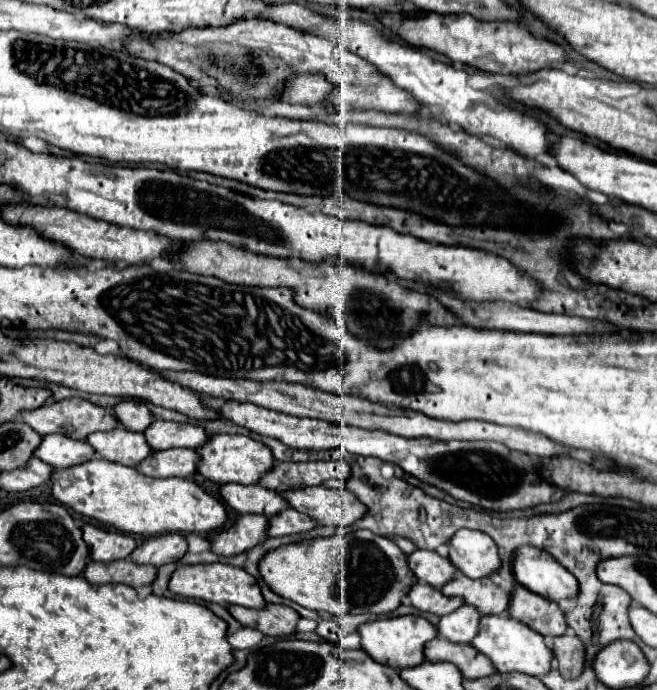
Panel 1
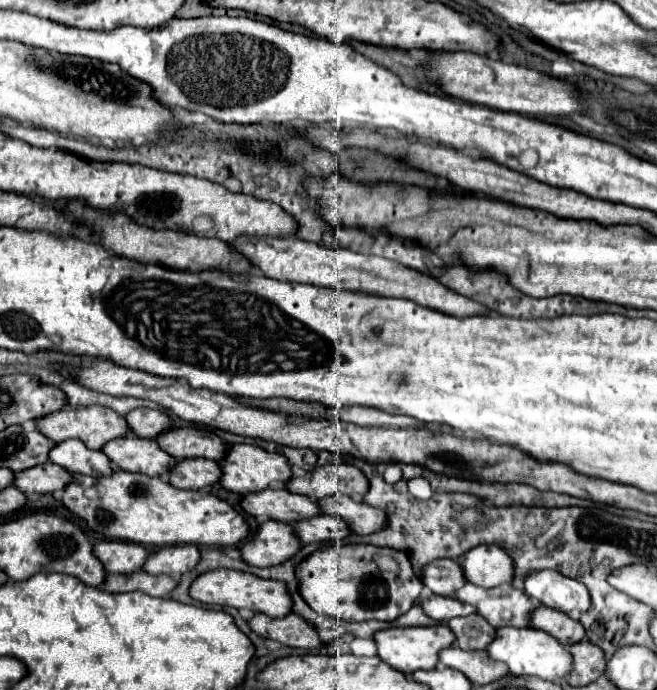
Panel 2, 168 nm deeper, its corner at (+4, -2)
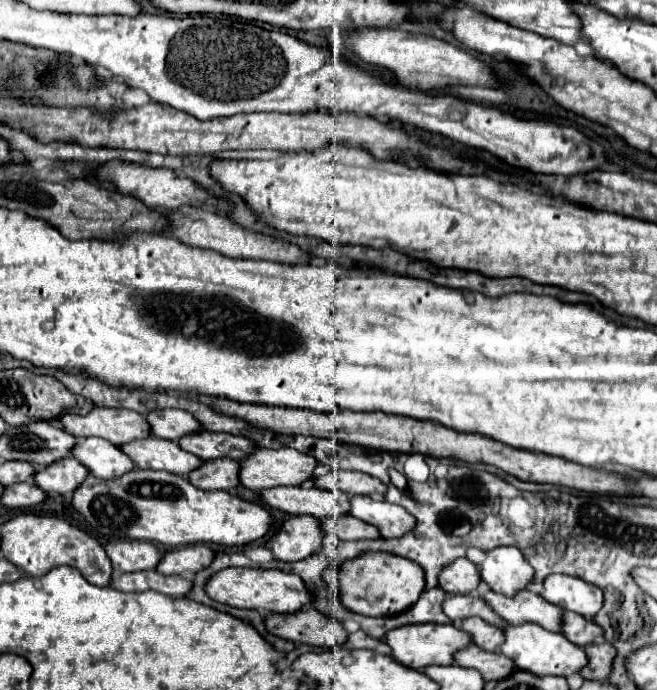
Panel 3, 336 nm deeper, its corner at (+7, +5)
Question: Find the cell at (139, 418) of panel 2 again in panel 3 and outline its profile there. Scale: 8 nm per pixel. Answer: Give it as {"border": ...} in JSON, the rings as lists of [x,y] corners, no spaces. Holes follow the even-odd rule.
{"border":[[[151,410],[147,414],[147,422],[151,426],[151,436],[165,438],[165,440],[179,440],[185,434],[197,432],[201,424],[185,410]]]}

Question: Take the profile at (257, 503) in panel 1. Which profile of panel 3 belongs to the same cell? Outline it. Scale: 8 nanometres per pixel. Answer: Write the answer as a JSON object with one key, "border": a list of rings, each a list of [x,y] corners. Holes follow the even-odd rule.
{"border":[[[309,484],[301,486],[277,486],[261,490],[261,502],[269,508],[287,514],[309,514],[315,518],[349,514],[349,496],[343,492],[317,490]]]}

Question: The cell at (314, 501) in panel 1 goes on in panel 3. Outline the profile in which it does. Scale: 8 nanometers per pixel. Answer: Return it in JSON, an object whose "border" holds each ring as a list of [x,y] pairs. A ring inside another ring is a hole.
{"border":[[[353,496],[351,498],[351,514],[361,518],[367,524],[373,524],[381,538],[399,538],[413,530],[413,516],[397,504],[389,504],[385,500],[373,500],[369,496]]]}

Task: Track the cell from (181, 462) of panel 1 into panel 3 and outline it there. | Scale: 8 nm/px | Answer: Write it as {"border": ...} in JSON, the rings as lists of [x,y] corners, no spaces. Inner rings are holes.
{"border":[[[205,460],[189,474],[189,482],[201,490],[233,490],[239,484],[235,460]]]}

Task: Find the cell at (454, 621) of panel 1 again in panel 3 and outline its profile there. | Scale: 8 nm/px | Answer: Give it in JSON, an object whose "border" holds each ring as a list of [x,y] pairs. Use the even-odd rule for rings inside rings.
{"border":[[[477,616],[461,620],[461,630],[471,634],[471,642],[475,646],[479,646],[483,650],[489,650],[489,652],[495,652],[499,648],[499,644],[505,640],[501,628],[497,628],[493,624],[487,624],[485,620],[481,620]]]}

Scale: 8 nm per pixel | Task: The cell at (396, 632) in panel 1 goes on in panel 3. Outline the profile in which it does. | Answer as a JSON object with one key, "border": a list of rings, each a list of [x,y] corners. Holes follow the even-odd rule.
{"border":[[[409,624],[385,634],[385,642],[391,646],[391,654],[399,664],[405,664],[413,670],[421,670],[431,664],[447,666],[453,662],[453,654],[465,648],[471,642],[471,636],[453,624]]]}

